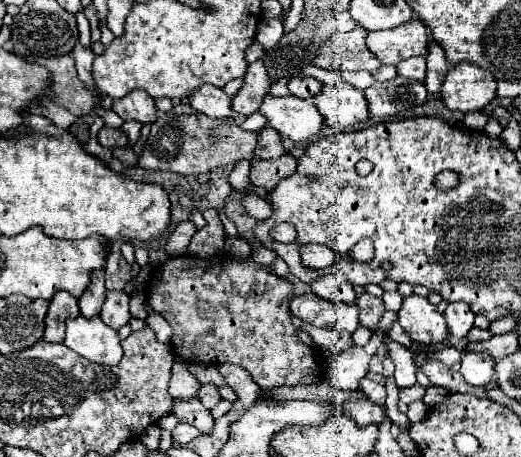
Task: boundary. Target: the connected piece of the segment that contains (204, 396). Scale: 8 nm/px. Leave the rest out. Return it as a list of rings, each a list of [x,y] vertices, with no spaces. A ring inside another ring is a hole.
[[[211,384],[201,386],[201,388],[199,388],[197,398],[203,402],[203,406],[207,406],[207,410],[213,410],[213,406],[221,400],[221,396],[219,396],[217,388],[215,388],[215,386],[211,386]]]

